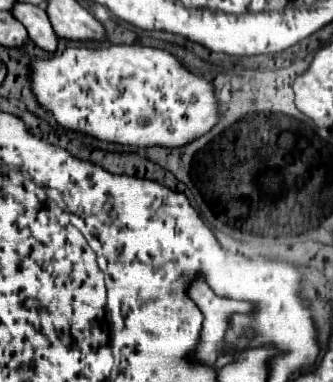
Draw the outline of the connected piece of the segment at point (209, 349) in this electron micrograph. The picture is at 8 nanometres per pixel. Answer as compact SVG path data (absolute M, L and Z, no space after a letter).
M194 281L190 287L190 297L204 313L202 343L198 346L194 359L201 363L212 364L218 357L218 349L224 347L224 331L228 329L228 317L232 313L250 311L252 305L244 301L230 301L212 293L204 281Z

